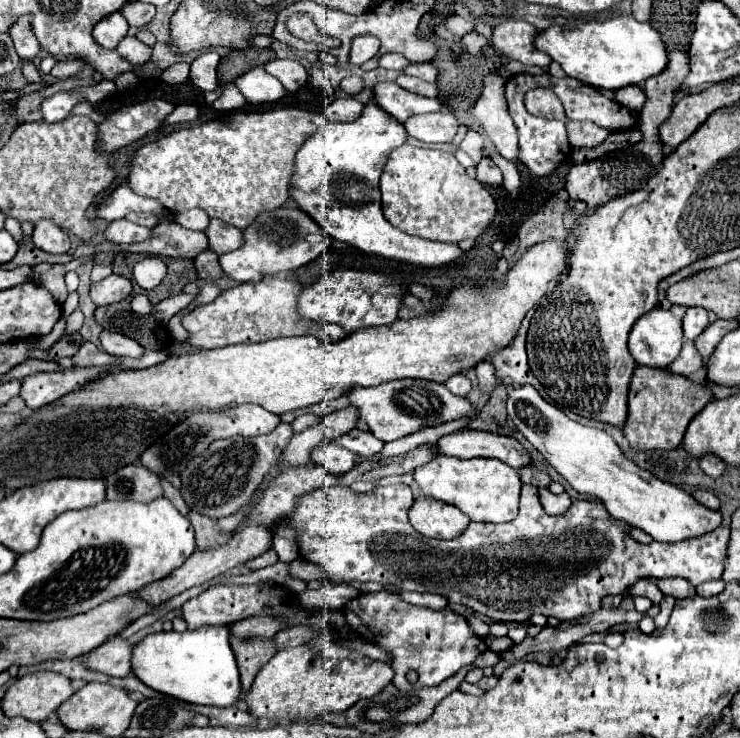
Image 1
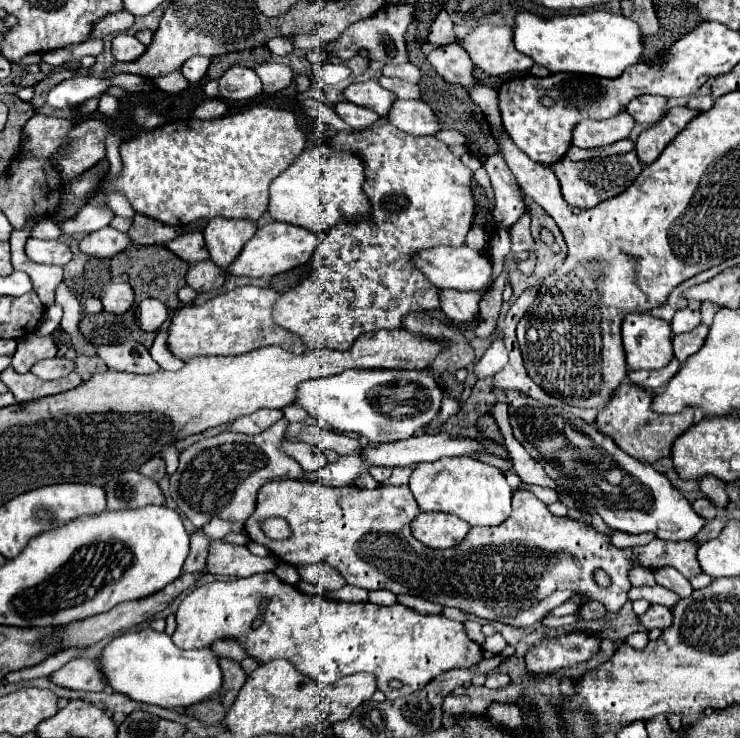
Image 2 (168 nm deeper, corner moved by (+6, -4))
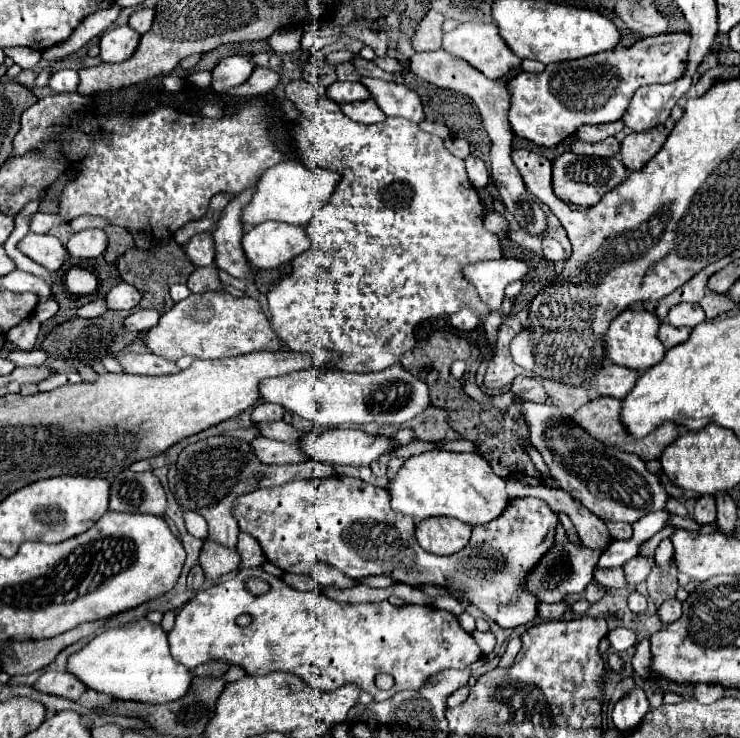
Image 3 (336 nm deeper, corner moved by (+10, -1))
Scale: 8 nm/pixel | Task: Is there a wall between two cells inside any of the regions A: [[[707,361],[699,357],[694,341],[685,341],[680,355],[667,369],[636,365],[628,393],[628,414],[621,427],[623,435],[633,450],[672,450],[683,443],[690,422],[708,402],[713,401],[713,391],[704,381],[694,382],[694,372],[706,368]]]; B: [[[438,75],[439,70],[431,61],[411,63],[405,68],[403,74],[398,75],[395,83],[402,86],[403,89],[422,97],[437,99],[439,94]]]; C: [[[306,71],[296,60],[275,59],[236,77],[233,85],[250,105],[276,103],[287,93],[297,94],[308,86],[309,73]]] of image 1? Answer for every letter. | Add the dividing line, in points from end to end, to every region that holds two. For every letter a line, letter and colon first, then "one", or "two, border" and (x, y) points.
A: two, border (666, 369), (673, 373), (680, 373), (683, 376), (693, 377)
B: two, border (403, 73), (420, 77), (436, 83)
C: two, border (262, 67), (273, 75), (287, 92)

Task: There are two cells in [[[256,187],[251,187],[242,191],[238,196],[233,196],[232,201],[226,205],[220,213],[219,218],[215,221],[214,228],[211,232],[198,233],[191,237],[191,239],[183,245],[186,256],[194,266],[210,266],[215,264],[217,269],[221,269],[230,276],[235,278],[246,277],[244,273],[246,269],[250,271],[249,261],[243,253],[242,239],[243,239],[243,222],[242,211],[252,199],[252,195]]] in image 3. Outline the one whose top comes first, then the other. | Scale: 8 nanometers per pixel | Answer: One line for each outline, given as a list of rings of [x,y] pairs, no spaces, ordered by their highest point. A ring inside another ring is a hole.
[[[251,187],[238,196],[233,196],[211,229],[215,245],[213,264],[235,278],[246,277],[247,273],[244,271],[250,271],[249,261],[246,260],[242,248],[242,211],[250,203],[255,189],[256,187]]]
[[[211,232],[198,233],[183,245],[186,256],[194,266],[210,266],[215,256]]]

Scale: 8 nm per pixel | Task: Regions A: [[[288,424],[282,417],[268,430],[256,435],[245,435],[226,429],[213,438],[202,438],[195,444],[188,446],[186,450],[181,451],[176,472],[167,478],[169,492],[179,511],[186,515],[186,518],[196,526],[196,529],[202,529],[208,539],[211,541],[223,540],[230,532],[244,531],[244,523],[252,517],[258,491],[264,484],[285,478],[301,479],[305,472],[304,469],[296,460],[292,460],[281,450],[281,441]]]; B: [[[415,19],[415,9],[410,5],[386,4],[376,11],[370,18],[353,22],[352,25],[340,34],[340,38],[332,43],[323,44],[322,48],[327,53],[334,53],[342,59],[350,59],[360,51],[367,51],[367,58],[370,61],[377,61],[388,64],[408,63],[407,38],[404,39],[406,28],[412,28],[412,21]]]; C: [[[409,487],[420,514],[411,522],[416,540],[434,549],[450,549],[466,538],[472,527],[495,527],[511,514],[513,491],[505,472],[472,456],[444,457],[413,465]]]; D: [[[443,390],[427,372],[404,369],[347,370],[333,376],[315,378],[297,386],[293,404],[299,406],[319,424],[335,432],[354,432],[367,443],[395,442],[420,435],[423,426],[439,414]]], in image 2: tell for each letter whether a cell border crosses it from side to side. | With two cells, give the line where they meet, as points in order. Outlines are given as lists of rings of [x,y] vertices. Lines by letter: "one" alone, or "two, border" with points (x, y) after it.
A: two, border (243, 523), (221, 518), (211, 518), (200, 528)
B: one
C: two, border (420, 511), (454, 513), (472, 526)
D: one

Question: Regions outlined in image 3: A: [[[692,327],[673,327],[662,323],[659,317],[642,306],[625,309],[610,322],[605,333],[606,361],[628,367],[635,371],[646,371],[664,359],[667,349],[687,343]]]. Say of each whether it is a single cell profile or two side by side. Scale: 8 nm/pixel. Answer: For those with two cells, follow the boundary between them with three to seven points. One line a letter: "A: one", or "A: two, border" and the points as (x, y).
A: two, border (662, 323), (659, 326), (657, 337), (666, 349)

